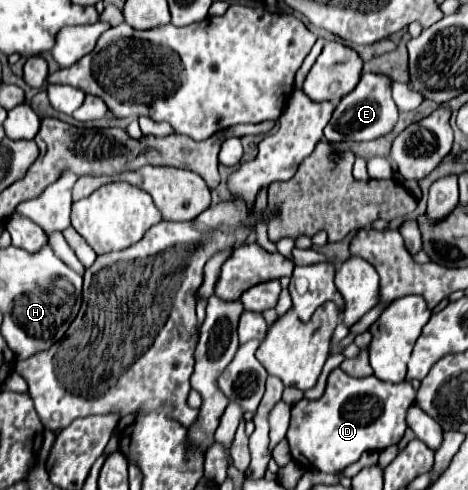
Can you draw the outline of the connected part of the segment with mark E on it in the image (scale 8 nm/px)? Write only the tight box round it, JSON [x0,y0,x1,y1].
[324,72,398,142]

